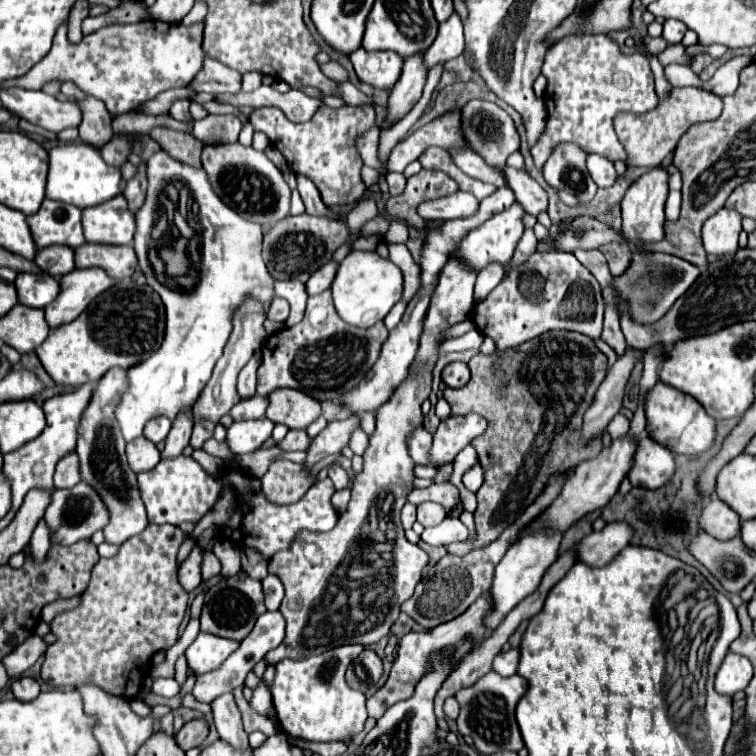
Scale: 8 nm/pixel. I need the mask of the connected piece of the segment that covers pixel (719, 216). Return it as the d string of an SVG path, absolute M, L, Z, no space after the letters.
M720 208L702 228L702 240L708 254L732 254L738 250L738 234L742 230L742 216L736 210Z

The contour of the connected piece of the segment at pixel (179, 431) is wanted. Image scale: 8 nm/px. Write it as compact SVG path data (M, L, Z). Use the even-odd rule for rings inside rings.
M184 412L184 416L178 416L172 424L172 430L166 438L166 446L160 452L162 460L172 460L174 456L180 456L182 450L190 442L190 432L192 432L192 414Z

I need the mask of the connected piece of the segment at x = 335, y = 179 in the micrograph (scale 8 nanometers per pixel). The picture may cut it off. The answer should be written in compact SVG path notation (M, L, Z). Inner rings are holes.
M320 106L320 110L314 114L314 118L306 124L294 124L290 122L284 112L278 108L260 108L250 114L250 124L254 126L256 132L264 132L272 146L282 152L286 158L288 166L302 176L308 176L320 196L322 202L332 208L332 206L346 206L346 204L356 204L364 196L364 182L360 180L360 168L362 168L362 158L356 148L356 140L376 126L376 112L370 106L354 108L354 106L344 106L344 108L328 108Z

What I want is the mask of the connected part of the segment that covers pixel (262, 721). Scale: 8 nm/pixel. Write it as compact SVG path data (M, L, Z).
M240 686L238 690L234 690L232 694L234 694L234 700L236 700L236 704L238 704L238 710L242 712L244 730L246 730L246 732L267 731L267 737L275 734L274 722L250 708L250 704L248 704L248 702L244 700L244 696L242 696L242 688L244 688L244 686Z

